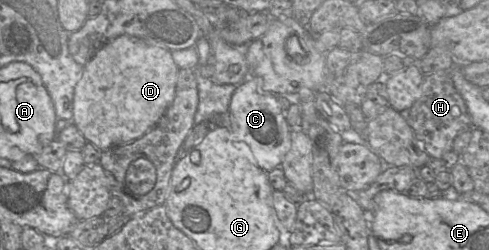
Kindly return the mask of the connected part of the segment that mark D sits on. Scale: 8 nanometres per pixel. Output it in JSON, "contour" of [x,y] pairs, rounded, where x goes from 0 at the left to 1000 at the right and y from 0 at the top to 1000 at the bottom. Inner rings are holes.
{"contour":[[[247,140],[209,184],[172,264],[170,300],[153,348],[147,488],[176,564],[207,604],[276,564],[309,520],[352,416],[366,280],[342,192]]]}

